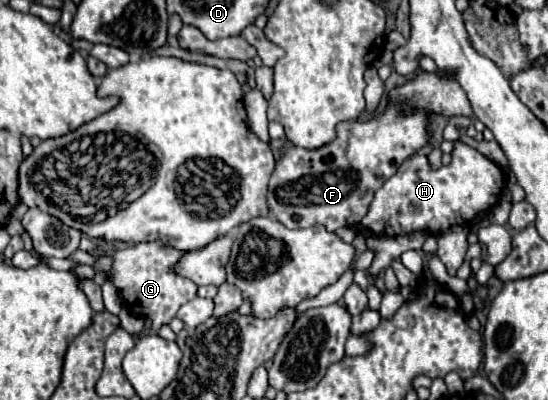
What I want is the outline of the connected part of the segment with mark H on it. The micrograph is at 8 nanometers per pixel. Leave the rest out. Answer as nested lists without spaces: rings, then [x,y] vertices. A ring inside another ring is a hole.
[[[455,140],[453,144],[451,164],[441,166],[439,170],[429,170],[429,162],[421,154],[409,156],[399,172],[375,192],[371,210],[361,224],[379,236],[399,236],[415,230],[441,234],[453,224],[469,224],[479,212],[491,210],[499,200],[499,192],[505,188],[503,172],[477,148],[467,146],[461,140]]]

